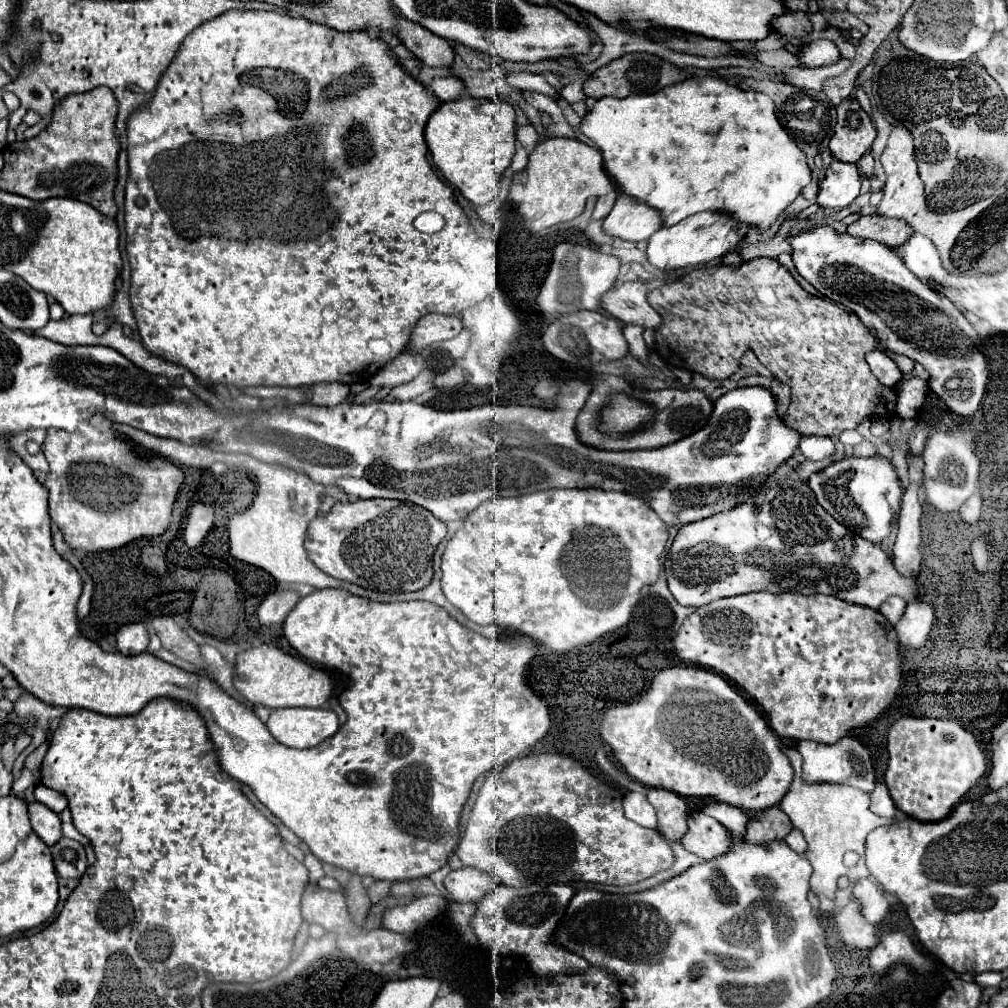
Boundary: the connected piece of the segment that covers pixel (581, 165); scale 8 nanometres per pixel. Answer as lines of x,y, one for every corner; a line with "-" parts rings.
552,137
544,139
536,145
530,153
530,161
526,165
528,181
526,185
512,185
508,199
516,205
524,227
530,233
538,233
552,225
570,221
584,211
586,199
592,195
606,195
616,193
610,177
604,171
602,153
596,147
580,143
576,139
566,137

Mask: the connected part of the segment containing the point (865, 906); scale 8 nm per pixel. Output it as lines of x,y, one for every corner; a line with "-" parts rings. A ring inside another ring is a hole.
860,879
860,881
866,881
866,883
862,887
858,887
858,881
856,881
852,895
858,899
864,919
868,923
880,923
888,913
888,901
874,881
870,881
870,879

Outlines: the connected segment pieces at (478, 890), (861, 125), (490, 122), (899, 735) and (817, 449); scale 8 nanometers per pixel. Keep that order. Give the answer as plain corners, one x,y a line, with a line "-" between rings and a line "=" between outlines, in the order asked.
460,867
446,875
444,885
446,885
452,901
458,901
458,903
472,901
474,903
474,901
482,899
484,895
488,895
498,885
498,881
496,881
496,877
482,873
478,869
=
846,99
838,105
838,121
834,129
834,137
830,139
830,151
838,161
856,163
864,153
870,151
872,141
876,137
876,129
862,111
862,107
=
456,99
442,103
428,119
426,143
436,167
474,207
488,205
498,195
498,183
516,151
516,111
498,99
=
928,717
898,719
888,733
888,755
890,759
884,779
890,789
890,795
900,811
918,821
944,819
954,809
954,805
958,805
960,797
986,773
984,751
978,747
974,735
954,719
928,719
=
802,437
798,449
804,455
804,459
820,461
828,459
834,453
834,443
828,437

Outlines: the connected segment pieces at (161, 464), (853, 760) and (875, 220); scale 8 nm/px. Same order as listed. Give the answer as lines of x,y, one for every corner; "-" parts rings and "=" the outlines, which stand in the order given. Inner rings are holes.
94,415
76,423
74,431
48,429
42,451
50,463
50,473
44,477
42,485
50,491
48,509
52,521
62,531
66,543
72,549
82,551
110,551
120,549
126,543
140,537
162,535
172,517
172,505
178,489
184,481
184,473
168,459
158,459
158,455
146,457
134,451
132,443
120,439
114,431
114,423
102,415
=
844,737
834,745
816,745
814,741
800,741
798,751
804,759
804,773
802,779
808,783
842,783
842,785
852,785
858,787
862,791
872,791
876,785
876,777
874,777
874,767
868,755
868,749
852,739
852,737
=
866,215
860,217
858,221
850,223
846,229
852,237
862,237
862,239
876,239
886,243
888,247
900,247
914,235
914,229
902,221
902,219
888,219
880,215

